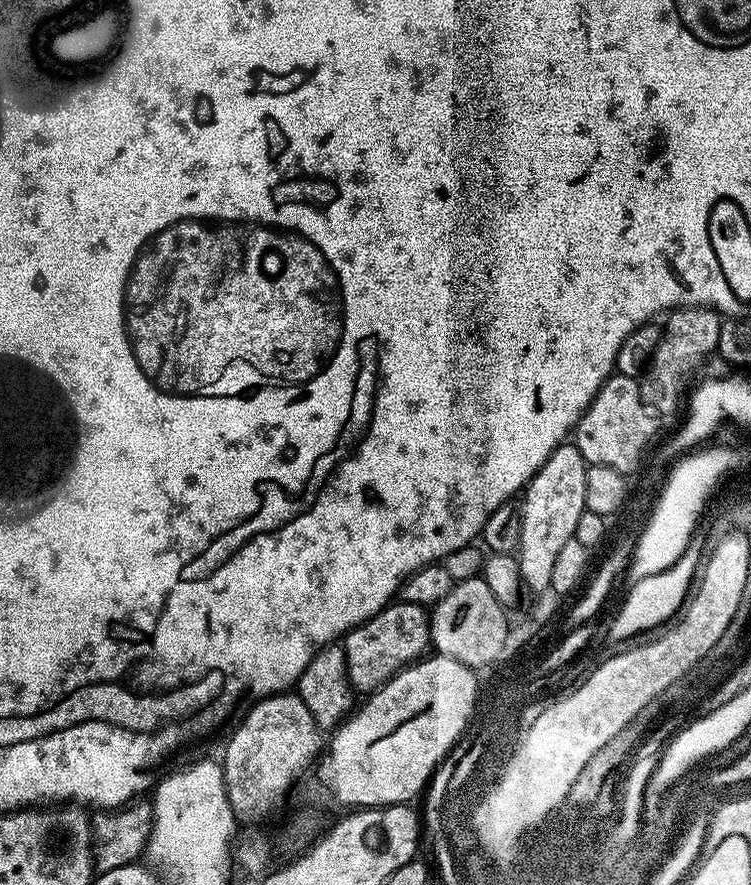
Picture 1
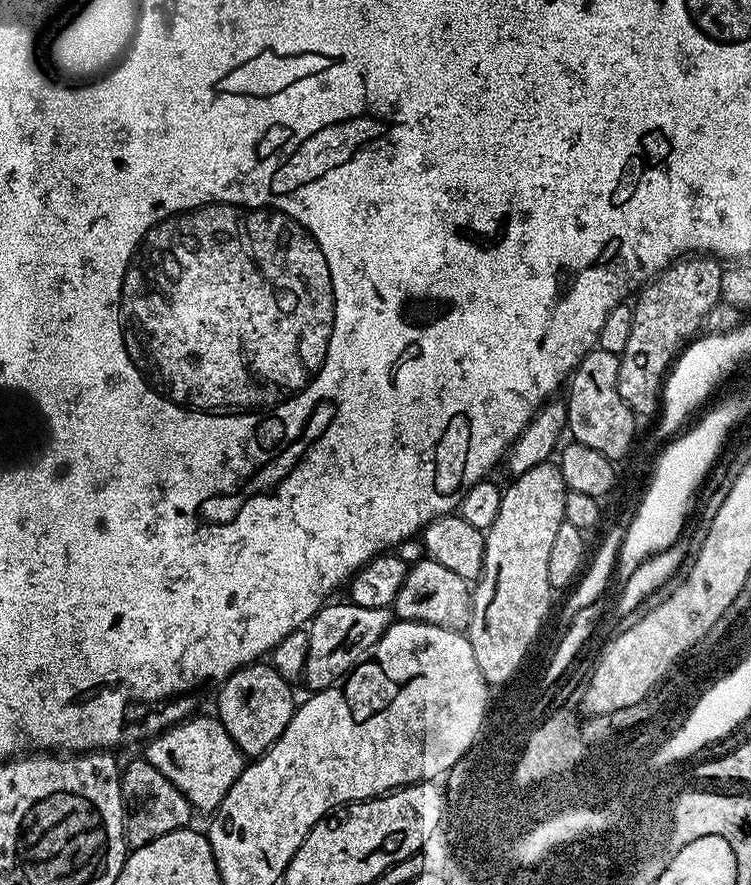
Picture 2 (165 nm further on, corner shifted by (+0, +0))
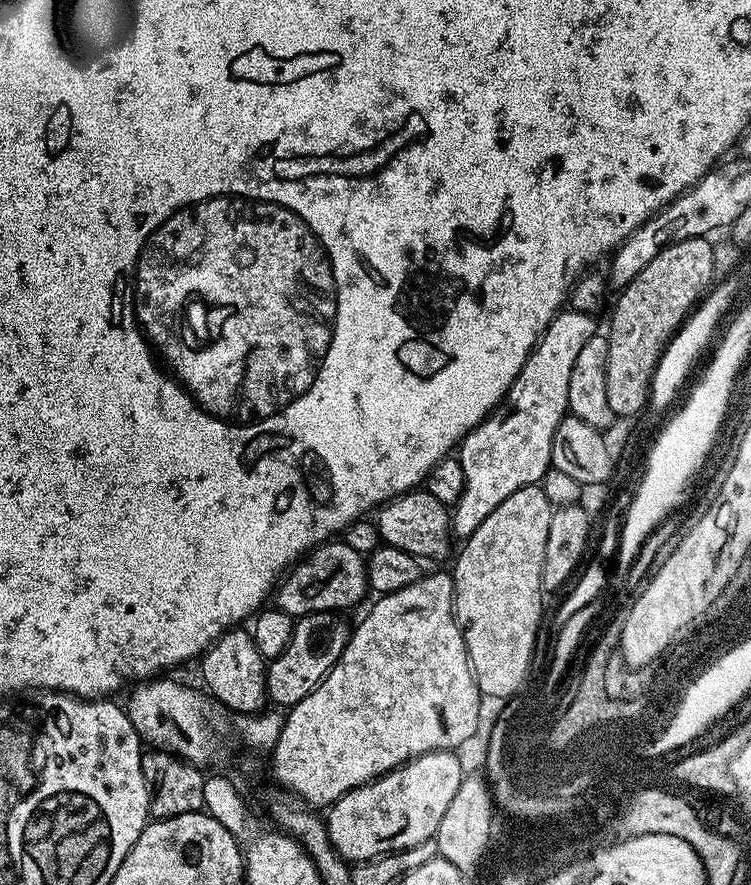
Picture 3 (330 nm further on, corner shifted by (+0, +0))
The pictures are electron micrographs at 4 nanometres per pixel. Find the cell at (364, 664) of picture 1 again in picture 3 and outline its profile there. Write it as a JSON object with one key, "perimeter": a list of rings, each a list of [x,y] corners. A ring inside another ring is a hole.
{"perimeter":[[[315,612],[309,616],[301,616],[292,625],[292,637],[290,646],[278,654],[278,658],[267,661],[266,664],[266,686],[268,687],[268,700],[271,703],[291,706],[302,702],[306,694],[310,694],[324,680],[324,676],[338,662],[342,650],[348,644],[350,635],[350,624],[343,620],[343,615],[335,612]]]}

